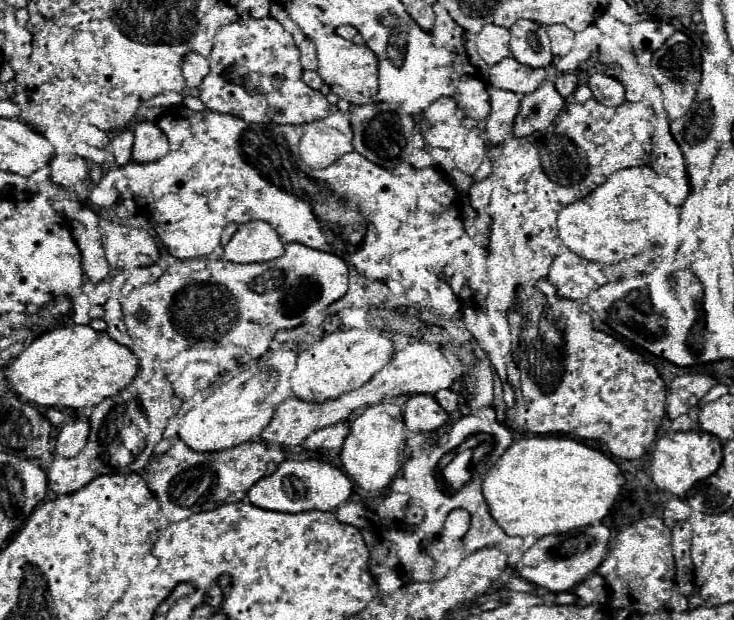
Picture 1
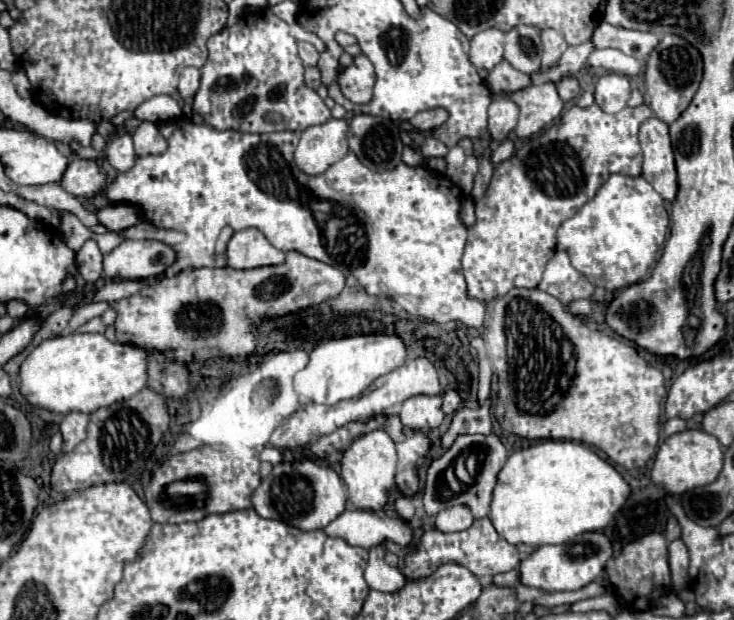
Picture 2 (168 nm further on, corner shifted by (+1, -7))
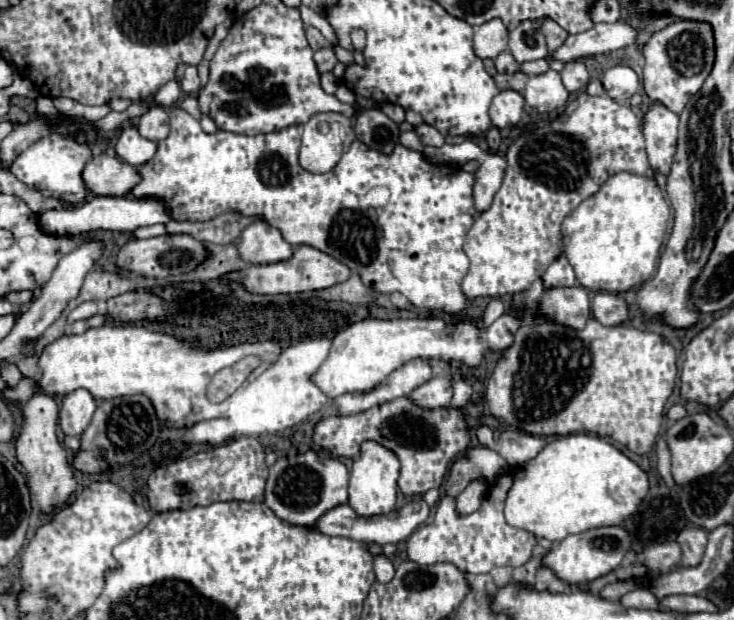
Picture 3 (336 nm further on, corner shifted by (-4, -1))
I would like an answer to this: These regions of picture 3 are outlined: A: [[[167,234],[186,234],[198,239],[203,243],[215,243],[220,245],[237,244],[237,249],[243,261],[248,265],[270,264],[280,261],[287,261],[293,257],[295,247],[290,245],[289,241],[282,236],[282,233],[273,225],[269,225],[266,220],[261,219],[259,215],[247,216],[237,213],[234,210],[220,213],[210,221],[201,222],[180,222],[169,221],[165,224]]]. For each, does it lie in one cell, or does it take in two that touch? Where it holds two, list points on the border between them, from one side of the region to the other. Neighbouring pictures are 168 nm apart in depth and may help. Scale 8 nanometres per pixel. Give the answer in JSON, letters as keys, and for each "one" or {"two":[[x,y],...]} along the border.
{"A":{"two":[[261,219],[254,220],[239,235],[237,243]]}}

